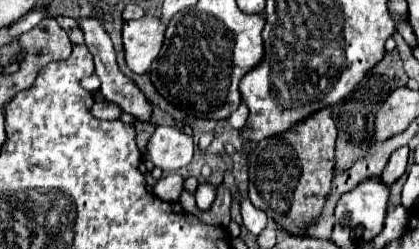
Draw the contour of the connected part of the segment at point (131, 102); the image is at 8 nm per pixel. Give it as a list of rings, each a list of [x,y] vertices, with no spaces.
[[[78,18],[78,24],[80,24],[80,30],[84,34],[84,40],[86,40],[86,46],[88,50],[94,54],[94,64],[96,64],[96,76],[100,78],[102,82],[102,88],[100,88],[100,94],[104,96],[106,102],[112,102],[112,104],[118,104],[122,108],[122,112],[126,114],[132,114],[138,122],[150,122],[152,120],[152,106],[148,104],[146,96],[138,90],[138,86],[134,84],[134,80],[126,78],[118,64],[116,64],[116,52],[114,52],[114,46],[112,46],[112,40],[108,36],[108,32],[104,30],[104,26],[96,20],[96,18]]]

